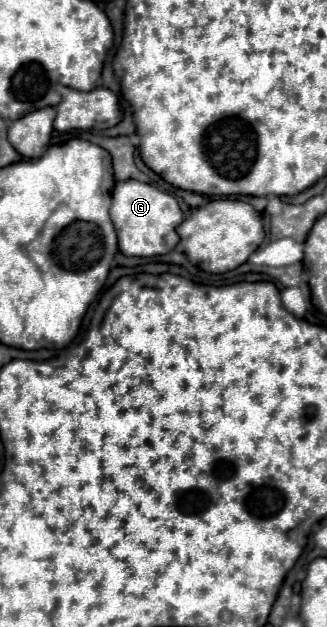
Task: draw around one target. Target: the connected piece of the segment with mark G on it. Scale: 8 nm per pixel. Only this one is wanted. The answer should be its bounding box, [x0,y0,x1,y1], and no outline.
[110,180,182,258]

